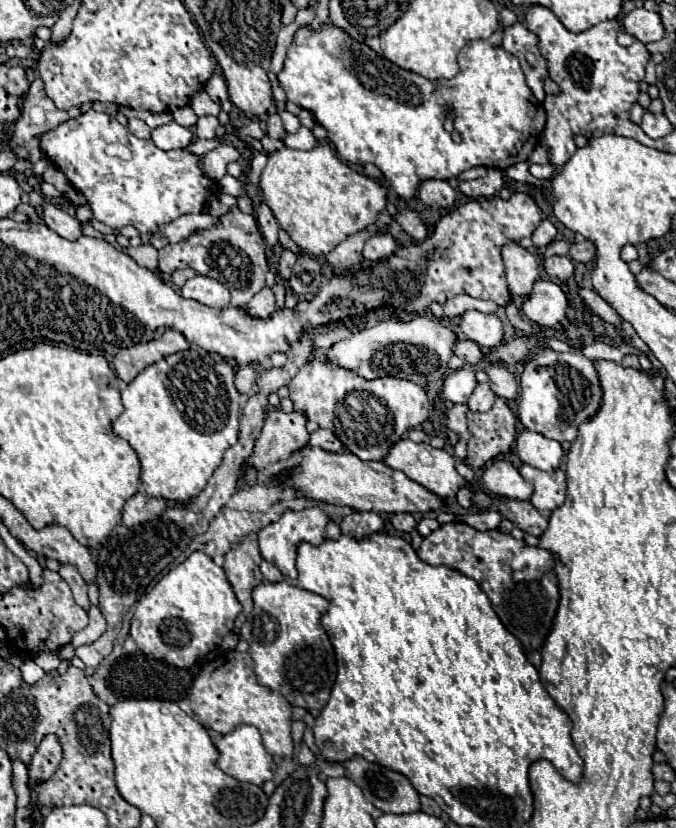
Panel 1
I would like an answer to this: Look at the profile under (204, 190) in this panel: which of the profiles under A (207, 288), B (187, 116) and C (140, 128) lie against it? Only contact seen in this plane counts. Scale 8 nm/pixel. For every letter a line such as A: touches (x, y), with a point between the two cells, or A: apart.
A: apart
B: apart
C: touches (135, 135)

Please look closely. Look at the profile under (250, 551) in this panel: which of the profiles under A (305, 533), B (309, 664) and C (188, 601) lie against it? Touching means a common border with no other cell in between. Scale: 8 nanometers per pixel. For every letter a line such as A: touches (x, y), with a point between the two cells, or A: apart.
A: touches (258, 548)
B: touches (252, 598)
C: touches (233, 589)

